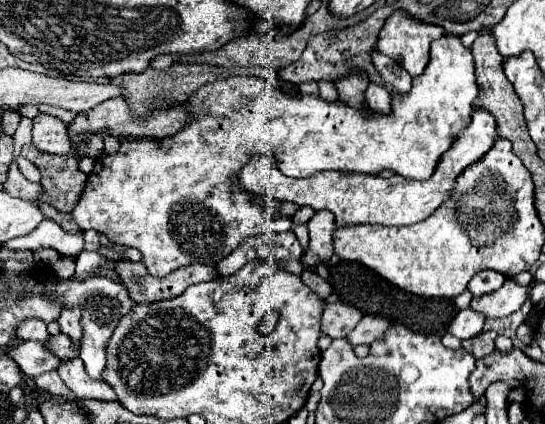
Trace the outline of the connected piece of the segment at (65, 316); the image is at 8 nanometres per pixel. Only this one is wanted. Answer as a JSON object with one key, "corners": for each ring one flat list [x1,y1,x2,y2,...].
{"corners":[[79,306,77,308,71,308,71,310,63,310,61,316,57,318,61,332,67,334,71,338,71,342,79,342,81,340,79,318,81,318,81,308]]}

